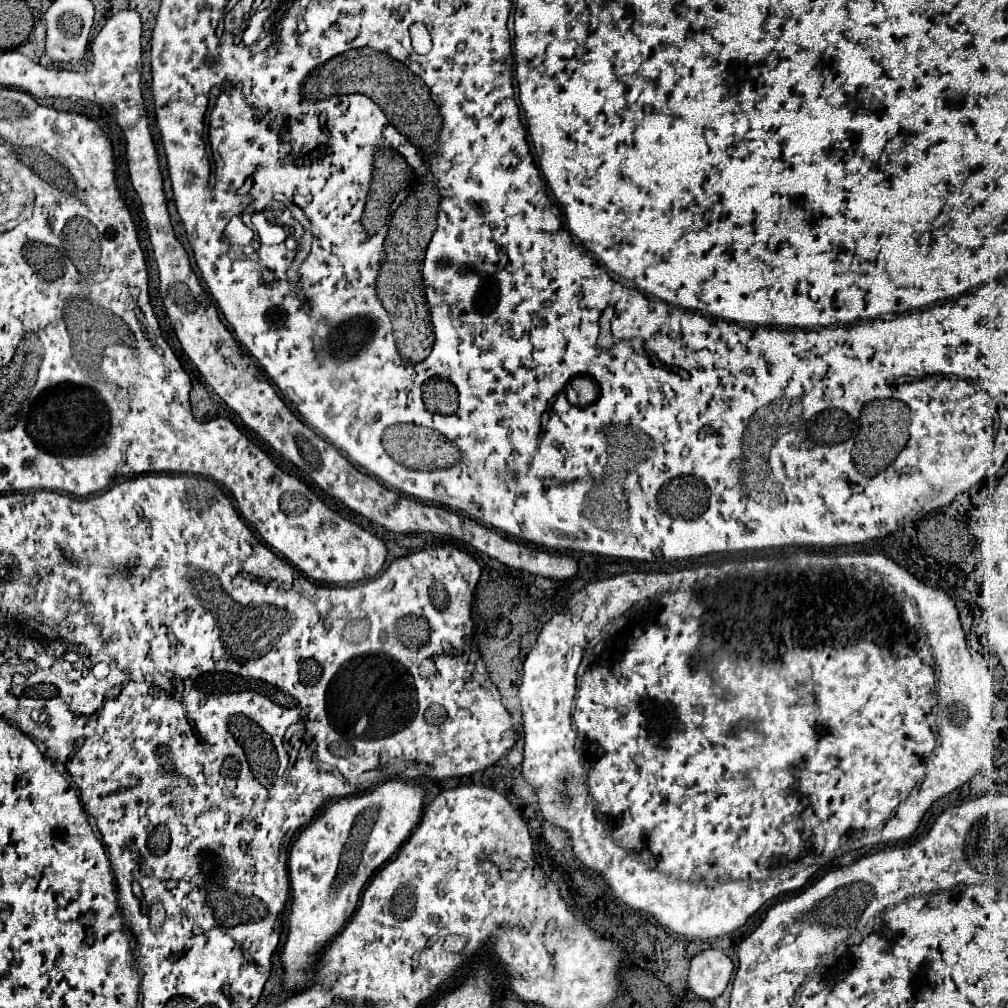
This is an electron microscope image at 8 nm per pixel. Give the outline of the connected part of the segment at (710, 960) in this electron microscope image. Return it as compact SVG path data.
M708 949L692 957L688 985L698 999L712 1001L726 989L734 963L720 949Z

